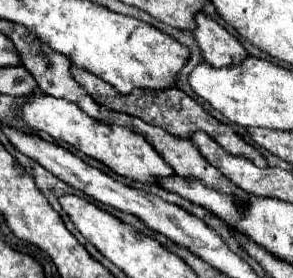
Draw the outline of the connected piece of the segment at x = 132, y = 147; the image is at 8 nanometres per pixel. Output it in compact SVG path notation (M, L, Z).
M35 94L35 96L29 96L29 100L25 100L23 106L19 106L19 114L33 130L43 130L51 138L67 142L69 146L77 148L85 156L99 160L101 164L105 164L109 170L113 170L119 176L125 176L143 184L147 182L159 184L157 182L159 178L175 174L175 170L155 152L151 144L147 144L147 140L141 134L131 132L125 126L101 124L85 116L85 112L81 112L75 104L69 104L65 100L53 100L51 96Z

